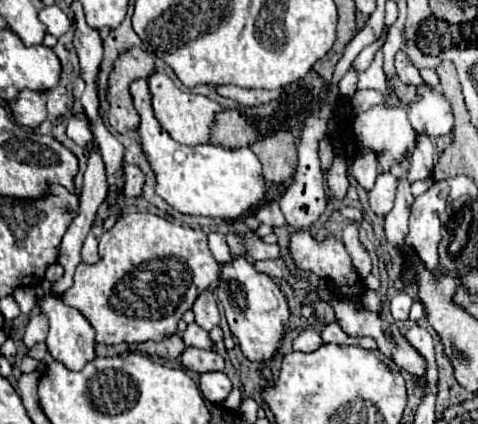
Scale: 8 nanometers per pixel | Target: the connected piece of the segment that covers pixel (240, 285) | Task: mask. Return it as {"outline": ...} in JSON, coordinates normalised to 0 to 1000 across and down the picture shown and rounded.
{"outline":[[[494,608],[490,618],[464,627],[456,703],[469,722],[469,741],[477,750],[481,778],[494,792],[510,840],[523,854],[569,849],[586,825],[590,797],[603,778],[603,750],[607,750],[598,698],[573,670],[573,660],[556,646],[536,642],[519,613]]]}

